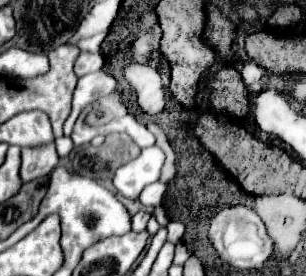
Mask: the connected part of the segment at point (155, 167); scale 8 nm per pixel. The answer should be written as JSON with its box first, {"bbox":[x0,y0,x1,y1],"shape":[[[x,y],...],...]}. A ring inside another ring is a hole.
{"bbox":[112,146,164,196],"shape":[[[158,146],[144,148],[138,158],[116,168],[112,176],[114,188],[122,196],[140,196],[146,184],[160,178],[160,168],[164,164],[164,152]]]}

